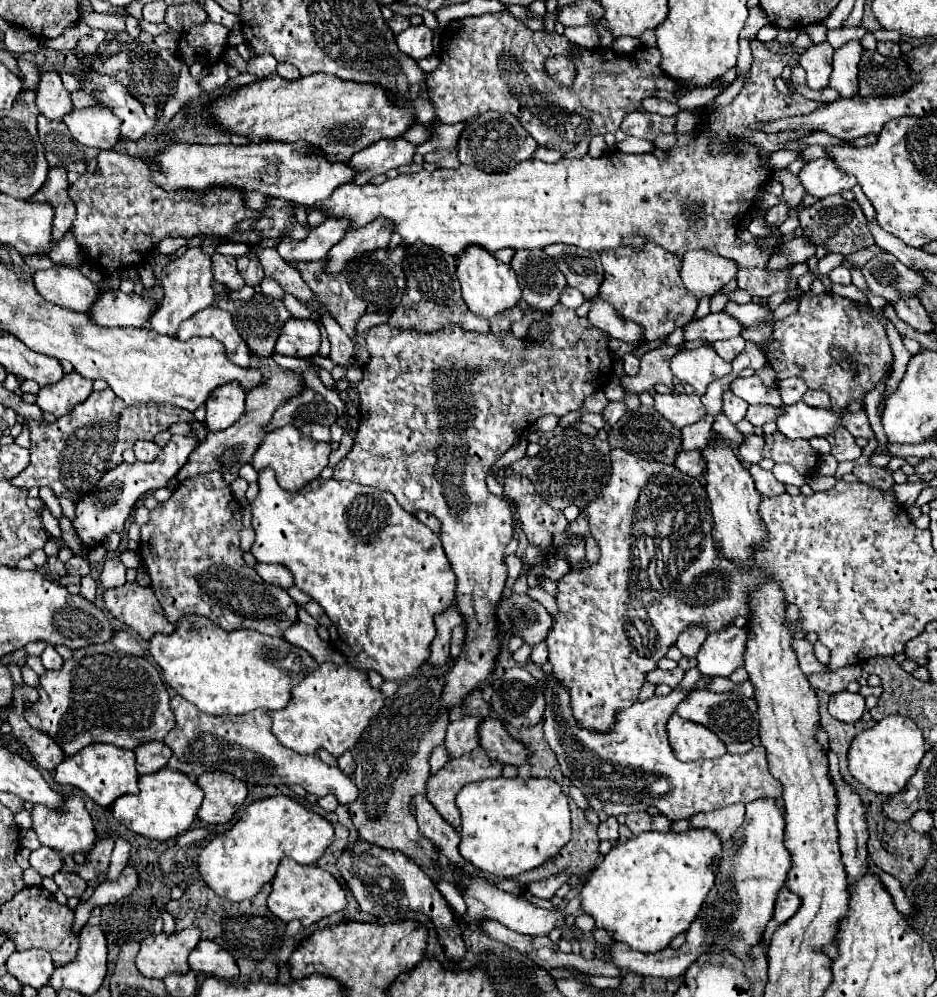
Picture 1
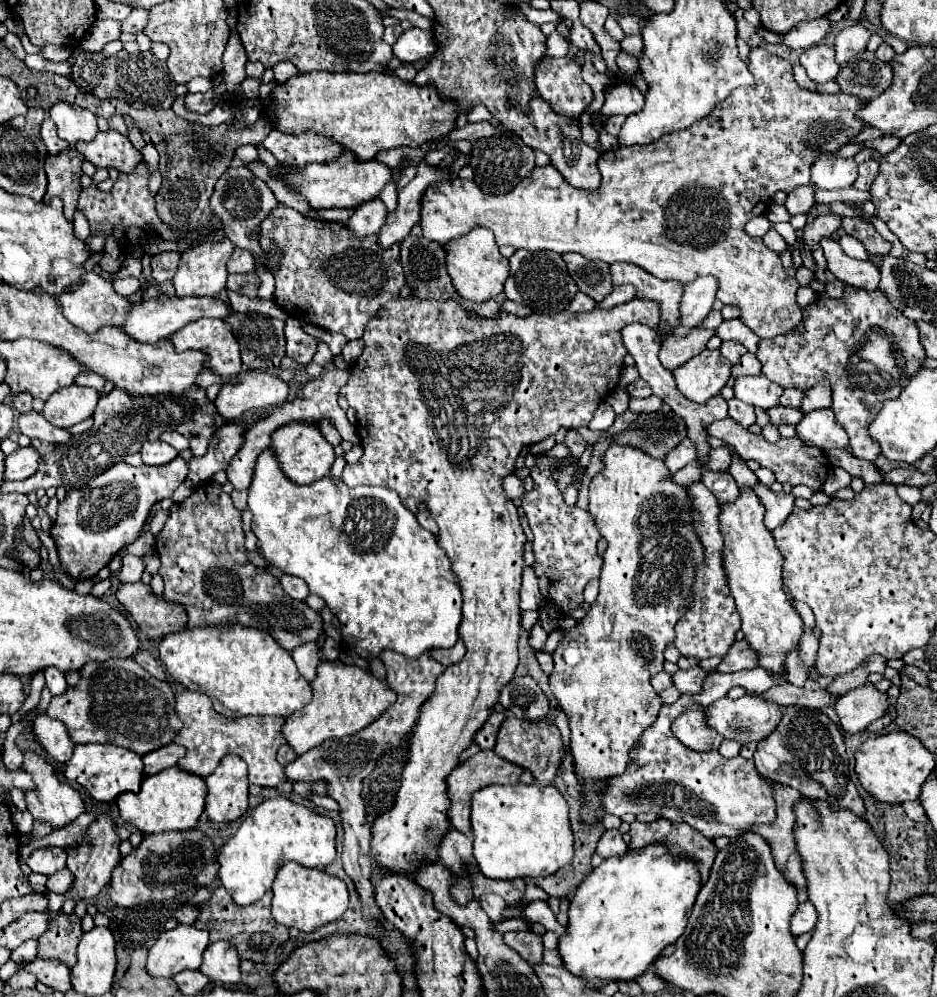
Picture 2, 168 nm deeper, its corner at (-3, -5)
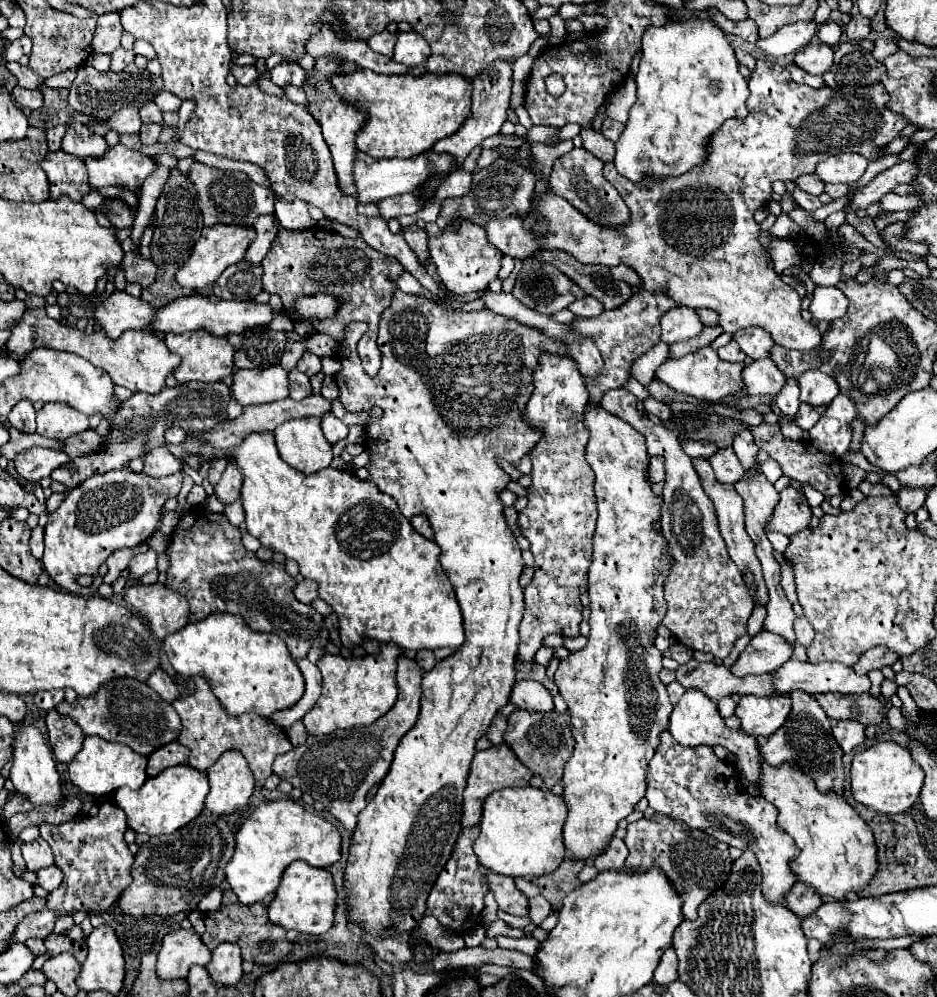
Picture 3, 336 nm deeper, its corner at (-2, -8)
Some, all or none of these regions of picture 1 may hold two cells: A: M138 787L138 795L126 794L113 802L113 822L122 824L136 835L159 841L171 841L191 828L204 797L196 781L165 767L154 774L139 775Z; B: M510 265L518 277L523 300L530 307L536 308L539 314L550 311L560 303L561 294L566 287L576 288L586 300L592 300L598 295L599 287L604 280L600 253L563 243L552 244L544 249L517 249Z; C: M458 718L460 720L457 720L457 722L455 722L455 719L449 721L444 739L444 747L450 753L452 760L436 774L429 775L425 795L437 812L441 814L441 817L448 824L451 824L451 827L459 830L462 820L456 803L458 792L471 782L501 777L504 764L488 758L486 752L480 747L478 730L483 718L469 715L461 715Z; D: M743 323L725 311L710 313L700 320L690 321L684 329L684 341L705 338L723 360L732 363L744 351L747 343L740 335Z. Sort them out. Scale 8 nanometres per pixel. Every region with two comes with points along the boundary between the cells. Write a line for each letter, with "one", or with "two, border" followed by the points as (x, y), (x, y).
A: one
B: two, border (544, 249), (563, 274), (568, 286)
C: two, border (479, 747), (476, 746), (470, 751), (452, 758)
D: two, border (739, 335), (716, 339), (712, 343)

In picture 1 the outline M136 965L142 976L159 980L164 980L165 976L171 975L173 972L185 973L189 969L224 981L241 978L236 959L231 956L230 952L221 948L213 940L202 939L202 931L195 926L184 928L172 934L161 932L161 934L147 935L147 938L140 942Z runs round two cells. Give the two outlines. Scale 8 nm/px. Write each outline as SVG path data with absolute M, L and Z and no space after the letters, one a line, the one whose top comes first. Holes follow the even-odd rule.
M191 926L172 934L147 935L140 942L136 965L142 976L164 980L173 972L185 973L190 969L189 955L202 940L199 927Z
M202 939L189 955L190 969L224 981L241 978L236 959L213 940Z

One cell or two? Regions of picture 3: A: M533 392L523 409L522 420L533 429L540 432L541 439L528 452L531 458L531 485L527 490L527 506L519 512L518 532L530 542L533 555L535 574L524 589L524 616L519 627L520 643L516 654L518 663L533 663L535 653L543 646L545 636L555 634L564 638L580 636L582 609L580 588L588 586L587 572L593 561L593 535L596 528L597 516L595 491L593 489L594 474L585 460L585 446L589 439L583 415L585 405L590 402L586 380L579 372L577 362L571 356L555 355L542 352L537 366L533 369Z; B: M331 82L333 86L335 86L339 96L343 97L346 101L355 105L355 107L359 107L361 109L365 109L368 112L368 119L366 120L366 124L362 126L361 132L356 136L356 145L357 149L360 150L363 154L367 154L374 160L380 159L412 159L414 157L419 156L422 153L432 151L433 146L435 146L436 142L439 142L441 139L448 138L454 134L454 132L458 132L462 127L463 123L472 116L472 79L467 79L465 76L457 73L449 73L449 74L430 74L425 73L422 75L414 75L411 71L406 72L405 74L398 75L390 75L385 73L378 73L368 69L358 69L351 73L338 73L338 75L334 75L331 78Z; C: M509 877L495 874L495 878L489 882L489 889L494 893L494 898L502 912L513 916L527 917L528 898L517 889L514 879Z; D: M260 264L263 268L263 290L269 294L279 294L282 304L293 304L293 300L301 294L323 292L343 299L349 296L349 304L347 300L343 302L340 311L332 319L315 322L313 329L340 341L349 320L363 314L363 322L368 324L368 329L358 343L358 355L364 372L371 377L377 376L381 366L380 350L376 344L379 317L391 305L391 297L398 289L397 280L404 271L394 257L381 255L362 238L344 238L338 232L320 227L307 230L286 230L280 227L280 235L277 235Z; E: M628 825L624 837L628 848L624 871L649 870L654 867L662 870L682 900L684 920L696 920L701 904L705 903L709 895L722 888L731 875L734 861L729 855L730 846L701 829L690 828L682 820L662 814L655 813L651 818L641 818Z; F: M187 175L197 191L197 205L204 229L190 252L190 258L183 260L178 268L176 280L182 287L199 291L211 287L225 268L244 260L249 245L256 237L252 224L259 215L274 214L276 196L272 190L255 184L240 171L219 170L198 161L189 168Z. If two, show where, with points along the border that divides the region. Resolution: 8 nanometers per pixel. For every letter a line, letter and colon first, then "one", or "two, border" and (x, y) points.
A: one
B: one
C: one
D: one
E: one
F: two, border (251, 226), (217, 222), (204, 227)

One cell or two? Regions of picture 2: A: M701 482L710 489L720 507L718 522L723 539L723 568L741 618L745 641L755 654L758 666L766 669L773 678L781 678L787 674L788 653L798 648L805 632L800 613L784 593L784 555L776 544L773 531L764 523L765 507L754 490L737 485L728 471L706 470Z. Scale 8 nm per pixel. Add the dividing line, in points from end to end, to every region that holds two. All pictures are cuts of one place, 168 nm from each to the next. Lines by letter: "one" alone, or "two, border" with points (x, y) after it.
A: two, border (739, 486), (738, 495), (734, 500), (719, 504)

